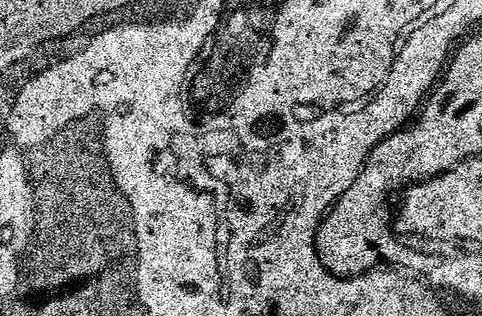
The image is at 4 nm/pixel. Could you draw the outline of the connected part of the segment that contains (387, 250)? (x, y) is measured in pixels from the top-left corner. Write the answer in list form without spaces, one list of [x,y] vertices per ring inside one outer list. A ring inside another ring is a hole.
[[[371,166],[359,184],[353,185],[335,203],[325,218],[330,230],[317,234],[315,239],[319,261],[328,272],[340,278],[350,278],[366,276],[380,266],[394,266],[399,270],[410,267],[413,262],[410,255],[403,256],[403,252],[395,248],[399,236],[392,228],[393,200],[383,200],[383,196],[379,196],[379,184],[403,184],[407,187],[407,180],[415,182],[415,166]],[[379,200],[383,200],[383,208],[379,208]]]

